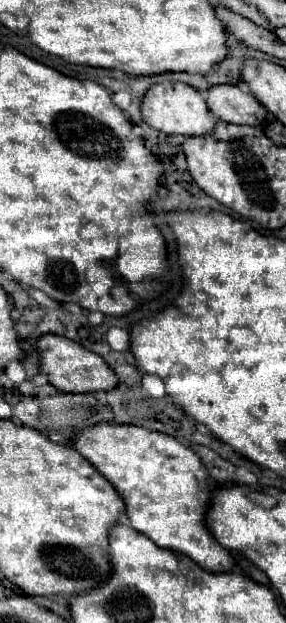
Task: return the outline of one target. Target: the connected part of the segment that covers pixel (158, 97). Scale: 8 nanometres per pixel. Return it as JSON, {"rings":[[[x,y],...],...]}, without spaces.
{"rings":[[[160,82],[148,88],[146,94],[142,96],[140,114],[150,128],[156,128],[166,134],[182,134],[182,136],[208,134],[208,130],[212,130],[212,126],[216,126],[218,122],[216,116],[212,116],[210,110],[206,110],[202,92],[182,82]]]}

